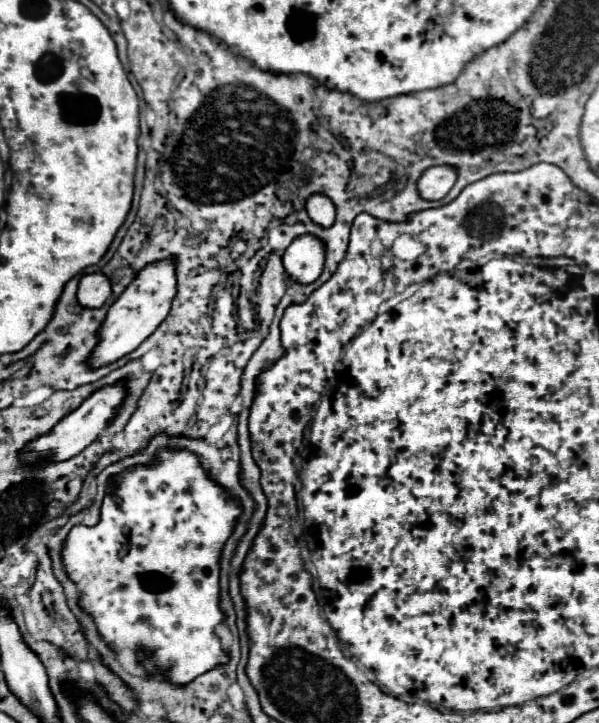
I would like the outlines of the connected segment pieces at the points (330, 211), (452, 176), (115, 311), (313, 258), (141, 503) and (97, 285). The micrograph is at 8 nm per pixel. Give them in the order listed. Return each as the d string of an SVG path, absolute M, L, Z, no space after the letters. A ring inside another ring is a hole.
M314 193L306 199L306 211L310 215L310 219L322 227L332 225L334 217L336 217L336 207L332 205L332 201L322 195L322 193Z
M450 165L430 167L424 171L424 177L420 177L420 195L430 201L442 199L452 189L456 179L458 179L456 167Z
M174 257L152 261L142 271L138 271L136 279L126 287L126 291L108 309L108 315L100 329L102 341L96 347L96 353L92 353L92 365L108 365L108 363L128 355L144 339L148 339L158 329L158 325L168 317L172 301L178 293L176 285L178 285L178 279L176 279L176 259Z
M300 235L286 249L282 261L290 281L312 283L324 271L326 243L316 235Z
M160 451L158 463L154 467L136 467L132 471L124 471L122 475L118 475L118 487L114 485L114 487L108 487L108 491L106 491L100 523L96 527L74 527L66 539L66 549L62 553L66 573L70 575L72 581L82 583L82 607L94 617L100 635L106 639L106 643L112 645L112 649L138 651L140 647L144 647L144 649L152 651L154 657L144 661L144 669L148 673L154 673L160 669L168 675L168 679L172 683L190 683L194 677L202 675L204 671L210 671L216 665L222 665L228 661L218 637L214 635L214 627L224 619L222 611L218 609L218 589L220 589L218 587L218 575L220 575L218 561L220 561L220 549L226 543L226 539L230 537L238 515L240 515L238 503L232 501L230 495L220 485L216 485L214 481L208 479L198 457L188 451Z
M104 273L84 275L80 285L78 285L80 305L88 305L92 309L102 307L110 295L112 295L112 285L110 285L110 279Z

